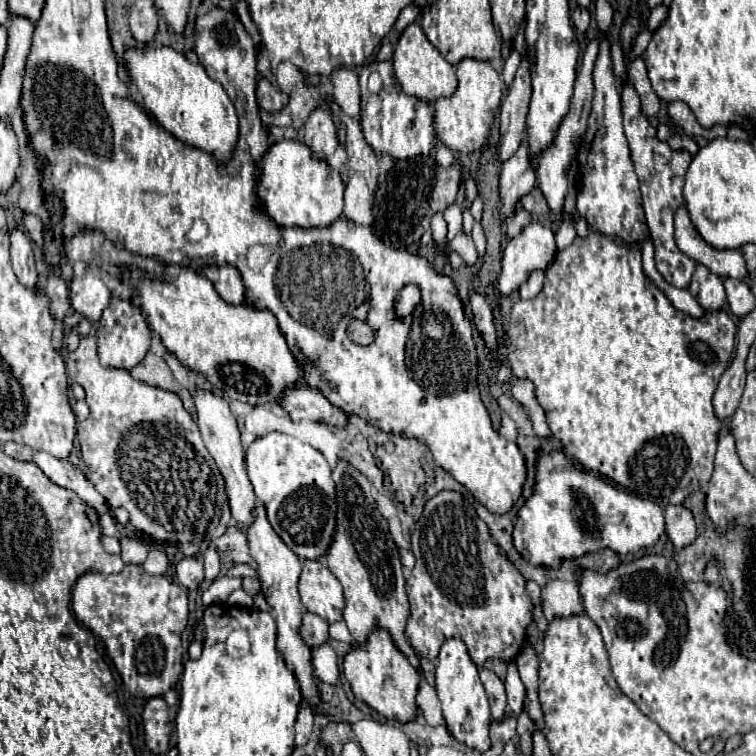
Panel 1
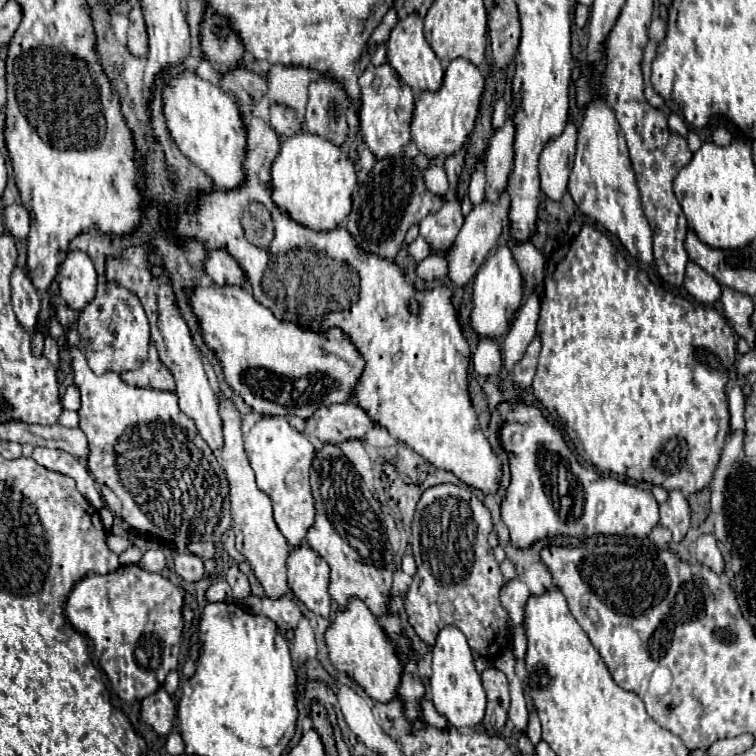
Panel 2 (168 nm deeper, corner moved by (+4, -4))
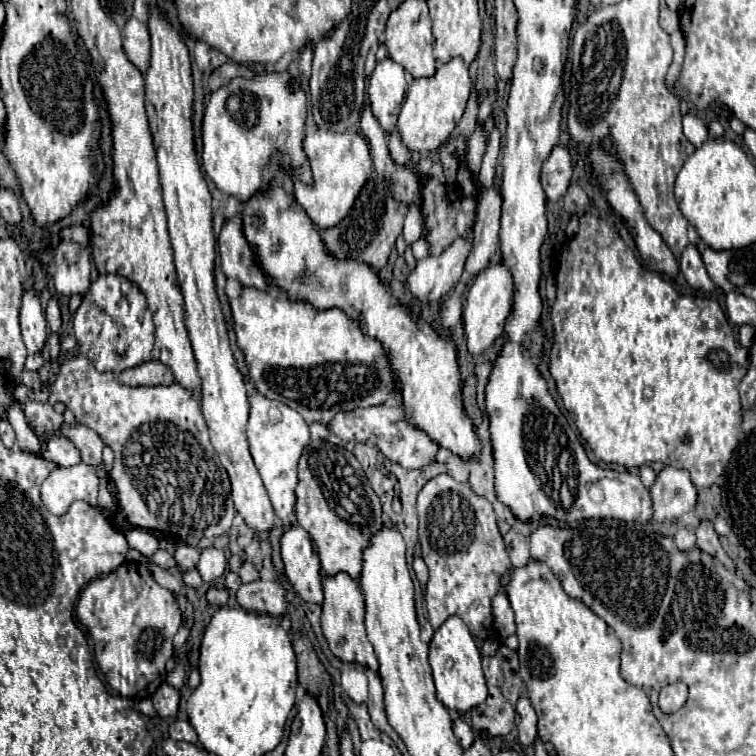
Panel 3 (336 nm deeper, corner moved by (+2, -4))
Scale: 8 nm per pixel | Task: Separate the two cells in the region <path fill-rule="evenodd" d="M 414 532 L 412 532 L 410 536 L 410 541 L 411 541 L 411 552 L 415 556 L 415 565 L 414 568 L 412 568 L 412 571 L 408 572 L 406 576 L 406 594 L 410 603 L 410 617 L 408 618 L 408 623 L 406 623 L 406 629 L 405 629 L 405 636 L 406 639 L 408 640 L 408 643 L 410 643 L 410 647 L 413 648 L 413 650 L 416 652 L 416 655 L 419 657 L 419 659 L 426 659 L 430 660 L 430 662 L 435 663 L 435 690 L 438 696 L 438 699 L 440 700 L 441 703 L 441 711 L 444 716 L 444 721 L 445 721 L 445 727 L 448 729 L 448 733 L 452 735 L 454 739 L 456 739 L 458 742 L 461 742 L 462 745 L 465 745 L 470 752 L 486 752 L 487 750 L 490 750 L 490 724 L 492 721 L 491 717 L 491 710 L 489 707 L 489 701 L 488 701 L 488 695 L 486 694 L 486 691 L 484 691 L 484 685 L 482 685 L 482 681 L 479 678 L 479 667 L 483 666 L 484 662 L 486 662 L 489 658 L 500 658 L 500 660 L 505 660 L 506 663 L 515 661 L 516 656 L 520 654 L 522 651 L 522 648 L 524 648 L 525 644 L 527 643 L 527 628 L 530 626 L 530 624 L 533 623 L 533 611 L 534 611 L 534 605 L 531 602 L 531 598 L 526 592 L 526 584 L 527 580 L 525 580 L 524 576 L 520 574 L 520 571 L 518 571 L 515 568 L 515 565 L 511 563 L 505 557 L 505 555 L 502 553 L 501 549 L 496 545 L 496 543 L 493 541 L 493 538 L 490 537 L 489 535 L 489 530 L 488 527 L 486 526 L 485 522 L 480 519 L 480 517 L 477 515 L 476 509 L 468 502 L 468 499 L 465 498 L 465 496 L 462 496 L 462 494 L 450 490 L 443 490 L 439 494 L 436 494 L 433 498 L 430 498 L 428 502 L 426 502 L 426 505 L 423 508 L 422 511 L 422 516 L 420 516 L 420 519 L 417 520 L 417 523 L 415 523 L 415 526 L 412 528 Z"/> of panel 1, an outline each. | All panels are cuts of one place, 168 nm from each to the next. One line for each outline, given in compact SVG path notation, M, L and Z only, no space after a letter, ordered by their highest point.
M443 490L426 502L422 516L412 529L414 532L409 536L415 565L406 576L410 617L405 636L419 659L435 663L444 641L456 638L464 643L476 667L483 666L489 658L500 658L506 663L515 661L527 643L527 628L533 623L534 605L526 592L527 580L490 537L476 509L462 494Z
M450 638L442 644L435 662L435 690L448 733L472 753L490 750L492 717L488 695L479 678L479 667L473 664L461 640Z

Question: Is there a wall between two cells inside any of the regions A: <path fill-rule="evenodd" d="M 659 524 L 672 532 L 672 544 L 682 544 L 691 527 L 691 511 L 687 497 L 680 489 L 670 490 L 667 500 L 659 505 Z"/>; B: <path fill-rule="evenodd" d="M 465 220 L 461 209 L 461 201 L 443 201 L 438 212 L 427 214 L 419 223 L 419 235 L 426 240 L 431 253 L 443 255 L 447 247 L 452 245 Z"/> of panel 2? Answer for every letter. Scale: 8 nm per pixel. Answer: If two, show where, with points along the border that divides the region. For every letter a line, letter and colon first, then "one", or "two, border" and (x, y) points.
A: one
B: one

